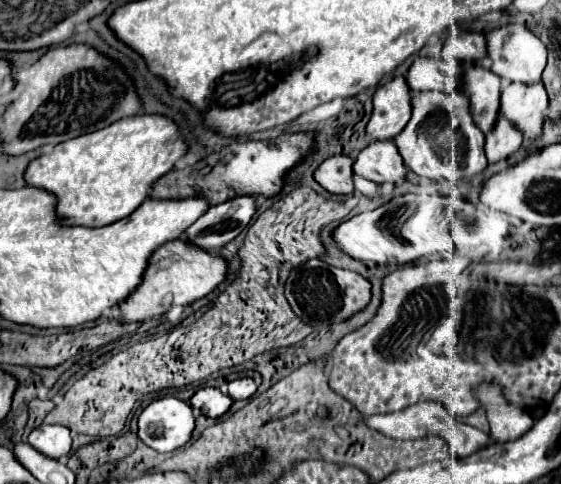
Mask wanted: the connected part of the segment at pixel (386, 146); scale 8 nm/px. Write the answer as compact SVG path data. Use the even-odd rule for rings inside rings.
M373 141L357 155L353 173L375 183L397 183L405 179L407 167L393 141Z

